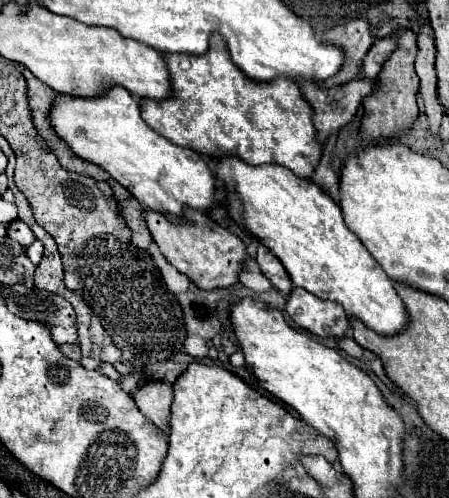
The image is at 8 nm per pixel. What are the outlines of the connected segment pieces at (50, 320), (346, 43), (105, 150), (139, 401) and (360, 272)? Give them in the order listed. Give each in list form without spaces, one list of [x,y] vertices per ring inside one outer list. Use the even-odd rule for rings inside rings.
[[[1,284],[1,296],[11,312],[19,318],[41,322],[49,328],[53,342],[77,342],[75,312],[67,300],[53,296],[51,292],[25,288],[23,284]]]
[[[357,18],[357,20],[343,24],[343,26],[335,26],[323,34],[323,40],[345,48],[347,60],[345,60],[343,68],[339,70],[339,76],[327,80],[327,84],[321,84],[321,86],[331,88],[335,84],[343,84],[343,82],[351,82],[351,80],[359,78],[361,68],[363,68],[363,58],[373,44],[369,20]]]
[[[109,88],[95,100],[59,94],[59,104],[51,114],[59,138],[89,162],[107,170],[125,186],[145,208],[161,214],[183,216],[185,206],[209,212],[215,204],[215,174],[209,164],[193,150],[171,144],[141,118],[139,102],[125,88]]]
[[[149,380],[133,392],[133,400],[143,416],[147,416],[147,420],[153,422],[165,436],[169,436],[173,388],[163,380]]]
[[[233,156],[215,160],[215,172],[219,178],[225,180],[227,196],[230,192],[237,195],[249,232],[259,242],[265,242],[267,248],[271,248],[271,252],[281,260],[281,264],[289,272],[289,278],[295,286],[309,290],[321,300],[341,304],[349,318],[361,320],[369,330],[381,336],[397,336],[403,332],[403,328],[407,328],[409,314],[393,286],[393,280],[385,274],[385,270],[377,264],[377,260],[369,254],[361,240],[345,226],[341,208],[315,182],[295,176],[285,166],[251,166]]]

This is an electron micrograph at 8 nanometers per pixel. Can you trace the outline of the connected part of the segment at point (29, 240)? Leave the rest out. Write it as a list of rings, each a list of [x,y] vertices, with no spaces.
[[[15,220],[15,224],[7,226],[7,236],[15,242],[19,242],[23,248],[29,248],[35,242],[35,236],[31,232],[31,228],[27,228],[27,224],[23,224],[21,220]]]

